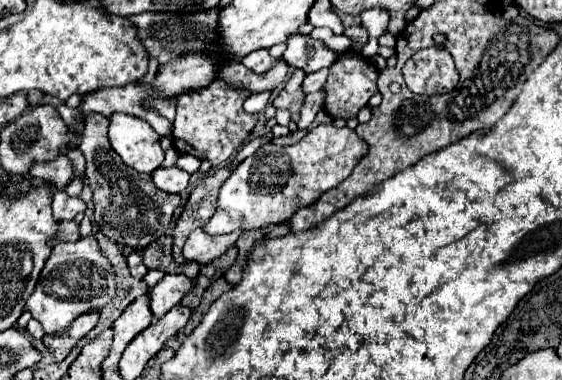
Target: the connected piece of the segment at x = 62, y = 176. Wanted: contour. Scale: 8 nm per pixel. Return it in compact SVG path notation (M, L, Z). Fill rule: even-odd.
M59 154L51 162L39 162L39 164L35 164L31 168L31 176L49 180L55 188L63 188L69 180L73 180L75 168L73 168L73 162L65 154Z

